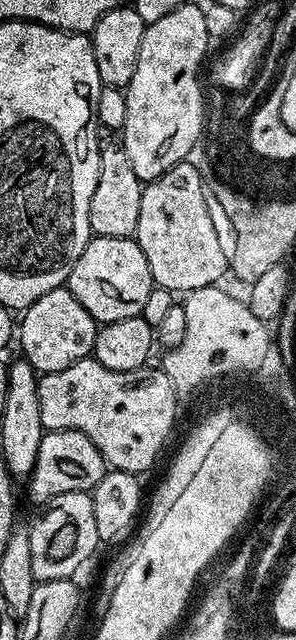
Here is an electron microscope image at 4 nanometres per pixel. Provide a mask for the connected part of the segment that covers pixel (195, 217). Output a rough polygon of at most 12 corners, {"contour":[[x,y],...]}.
{"contour":[[198,167],[140,197],[134,238],[158,287],[216,286],[229,255]]}

